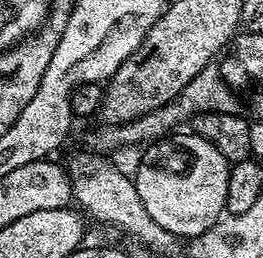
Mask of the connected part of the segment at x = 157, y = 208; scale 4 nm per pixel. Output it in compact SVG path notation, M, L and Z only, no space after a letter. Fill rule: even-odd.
M193 133L178 134L163 137L143 150L139 172L136 173L133 181L137 192L140 193L144 208L152 220L179 240L189 241L212 228L212 225L216 225L223 217L226 211L228 177L232 164L226 160L224 153L220 153L220 149L216 149L216 145L212 145L212 141L204 141L204 137Z

